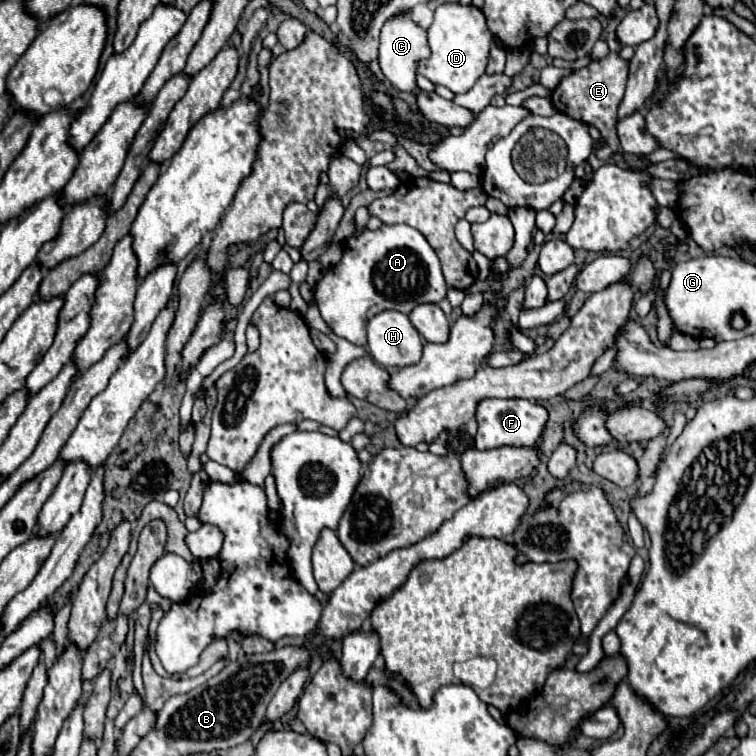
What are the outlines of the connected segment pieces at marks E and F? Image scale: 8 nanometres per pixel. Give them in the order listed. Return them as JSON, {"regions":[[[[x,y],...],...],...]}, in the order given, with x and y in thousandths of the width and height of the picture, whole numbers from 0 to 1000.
{"regions":[[[[804,70],[799,78],[783,81],[778,89],[762,91],[757,99],[746,102],[741,107],[741,112],[730,120],[730,128],[728,128],[728,134],[733,136],[733,142],[741,149],[746,149],[762,160],[791,168],[791,173],[799,179],[799,184],[804,189],[802,194],[788,200],[788,205],[794,210],[804,210],[820,197],[820,189],[815,187],[815,147],[817,147],[817,139],[828,120],[831,86],[833,83],[828,78],[823,78],[817,70]]],[[[640,528],[632,533],[630,544],[632,573],[630,573],[630,594],[656,594],[656,591],[712,591],[712,581],[720,575],[725,560],[725,544],[698,528]]]]}

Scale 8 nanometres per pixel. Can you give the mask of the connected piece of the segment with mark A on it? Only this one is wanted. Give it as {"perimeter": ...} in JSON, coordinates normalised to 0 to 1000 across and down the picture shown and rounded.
{"perimeter":[[[505,298],[497,306],[479,306],[476,313],[458,316],[452,345],[429,358],[429,366],[415,380],[415,398],[423,409],[426,422],[447,446],[455,446],[468,456],[484,459],[484,427],[489,419],[511,409],[542,414],[550,406],[550,401],[579,403],[590,393],[590,382],[593,377],[582,356],[582,343],[566,324],[563,313],[542,298]]]}

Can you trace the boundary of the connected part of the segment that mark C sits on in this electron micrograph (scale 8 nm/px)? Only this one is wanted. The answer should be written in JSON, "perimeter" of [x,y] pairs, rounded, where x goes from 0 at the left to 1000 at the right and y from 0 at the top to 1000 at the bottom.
{"perimeter":[[[526,20],[521,25],[516,25],[505,44],[503,44],[503,91],[508,97],[508,102],[526,118],[534,123],[550,123],[553,112],[550,112],[550,97],[553,97],[553,83],[556,78],[566,78],[569,62],[563,54],[563,44],[545,30],[542,20]]]}

